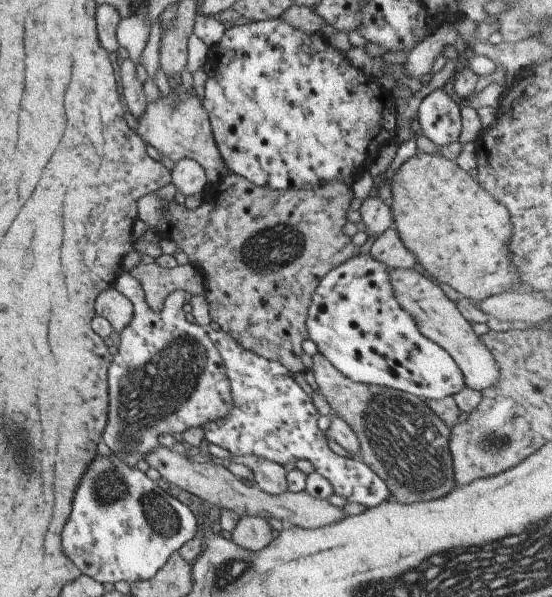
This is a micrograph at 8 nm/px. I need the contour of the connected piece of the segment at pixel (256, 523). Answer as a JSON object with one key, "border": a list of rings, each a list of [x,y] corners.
{"border":[[[258,516],[240,517],[232,533],[232,541],[248,551],[258,551],[272,541],[272,525],[265,518]]]}

